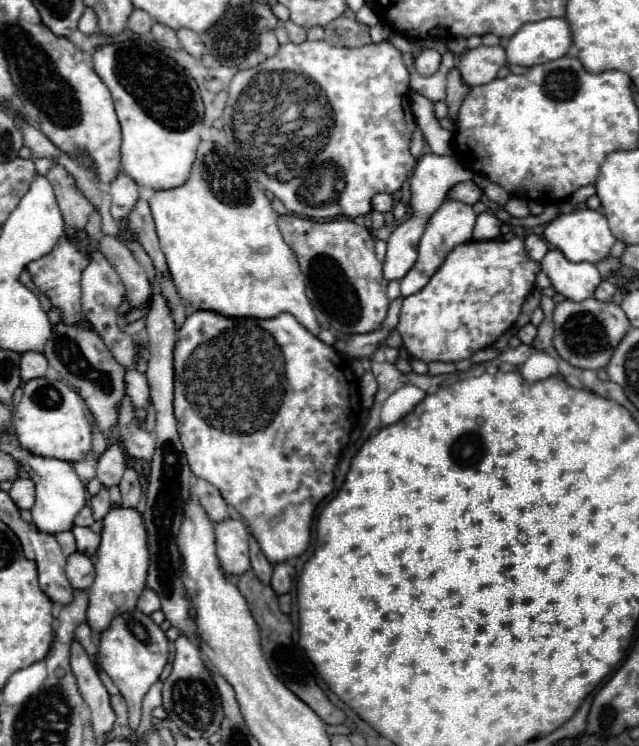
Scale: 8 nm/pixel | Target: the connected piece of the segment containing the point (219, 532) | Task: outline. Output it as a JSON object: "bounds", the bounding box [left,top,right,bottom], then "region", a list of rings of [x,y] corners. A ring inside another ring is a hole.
{"bounds":[215,520,251,574],"region":[[[225,520],[215,524],[217,558],[225,574],[243,574],[251,568],[247,528],[239,520]]]}

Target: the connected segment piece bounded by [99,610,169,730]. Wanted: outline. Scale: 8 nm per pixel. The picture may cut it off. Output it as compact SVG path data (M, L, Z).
M139 610L117 614L111 620L109 628L99 634L99 664L127 700L131 730L137 730L141 722L141 700L147 694L147 690L159 680L159 674L163 672L167 660L169 640L165 632L151 620L151 616Z

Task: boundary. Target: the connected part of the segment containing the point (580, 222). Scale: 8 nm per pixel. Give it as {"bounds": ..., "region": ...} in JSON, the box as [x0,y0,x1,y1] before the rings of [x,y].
{"bounds":[543,208,615,262],"region":[[[583,208],[583,210],[573,210],[569,214],[559,214],[555,220],[551,220],[545,230],[543,238],[557,250],[565,254],[567,260],[571,262],[601,262],[609,256],[611,246],[615,244],[615,236],[611,234],[605,216],[601,216],[595,210]]]}

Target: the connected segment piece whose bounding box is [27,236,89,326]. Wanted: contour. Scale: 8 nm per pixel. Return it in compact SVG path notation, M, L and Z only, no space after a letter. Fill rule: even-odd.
M63 236L47 256L27 266L33 284L37 286L39 292L43 292L51 300L53 308L57 308L61 314L61 322L65 322L67 326L79 322L85 322L85 326L89 326L85 314L81 314L81 270L85 270L87 264L89 264L89 254L81 254L81 250L77 250L77 246L73 246L73 242L69 242L69 238Z

